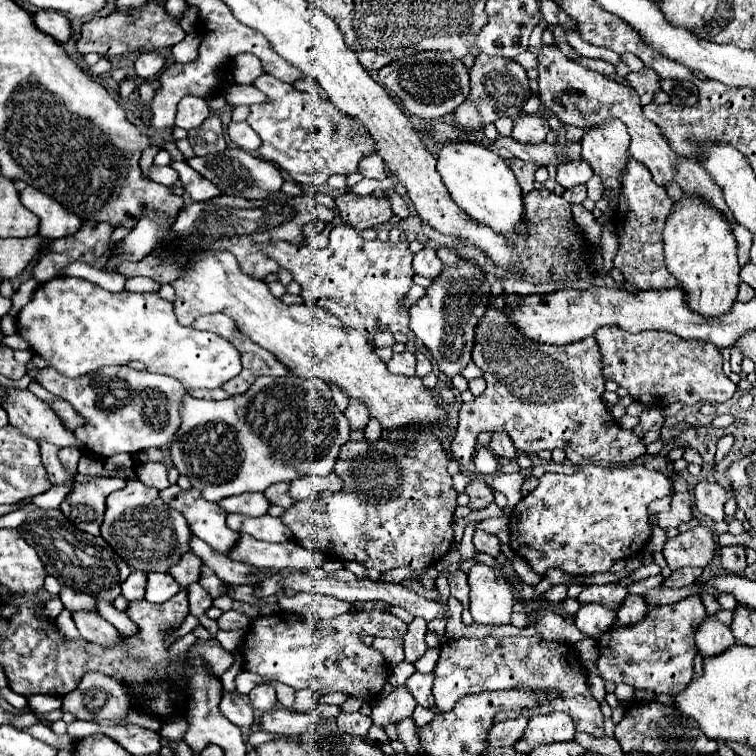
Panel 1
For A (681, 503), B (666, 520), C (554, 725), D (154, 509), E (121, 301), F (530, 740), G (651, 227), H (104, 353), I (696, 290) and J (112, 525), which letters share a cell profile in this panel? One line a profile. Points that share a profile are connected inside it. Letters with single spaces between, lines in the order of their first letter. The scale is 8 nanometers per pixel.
A B
C F
D J
E H
G
I

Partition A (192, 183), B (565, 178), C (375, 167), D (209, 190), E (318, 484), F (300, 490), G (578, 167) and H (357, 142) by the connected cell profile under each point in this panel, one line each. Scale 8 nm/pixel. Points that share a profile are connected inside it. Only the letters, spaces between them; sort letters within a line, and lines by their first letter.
A D
B G
C
E F
H

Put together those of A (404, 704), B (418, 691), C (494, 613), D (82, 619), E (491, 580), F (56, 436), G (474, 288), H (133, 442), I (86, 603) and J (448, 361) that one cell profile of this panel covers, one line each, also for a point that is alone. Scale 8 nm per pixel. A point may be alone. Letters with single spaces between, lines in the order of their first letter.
A
B
C E
D
F
G J
H
I

